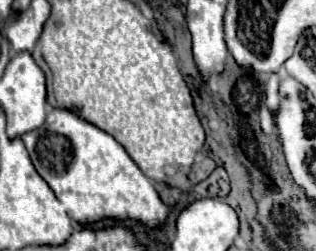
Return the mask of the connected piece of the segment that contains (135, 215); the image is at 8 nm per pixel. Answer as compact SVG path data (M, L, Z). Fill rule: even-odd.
M51 109L43 127L25 133L23 143L33 167L47 181L55 197L65 205L71 219L81 225L101 219L139 221L149 229L159 229L169 215L153 181L141 173L127 151L105 131L83 121L67 109Z

